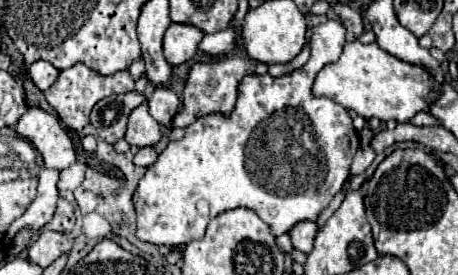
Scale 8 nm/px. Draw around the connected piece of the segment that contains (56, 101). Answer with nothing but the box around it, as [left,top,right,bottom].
[44,64,134,130]

